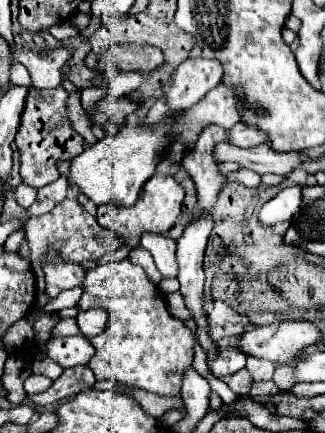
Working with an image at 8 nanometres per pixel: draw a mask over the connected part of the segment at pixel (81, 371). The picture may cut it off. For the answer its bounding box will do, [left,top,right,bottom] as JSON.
[27,366,95,406]

